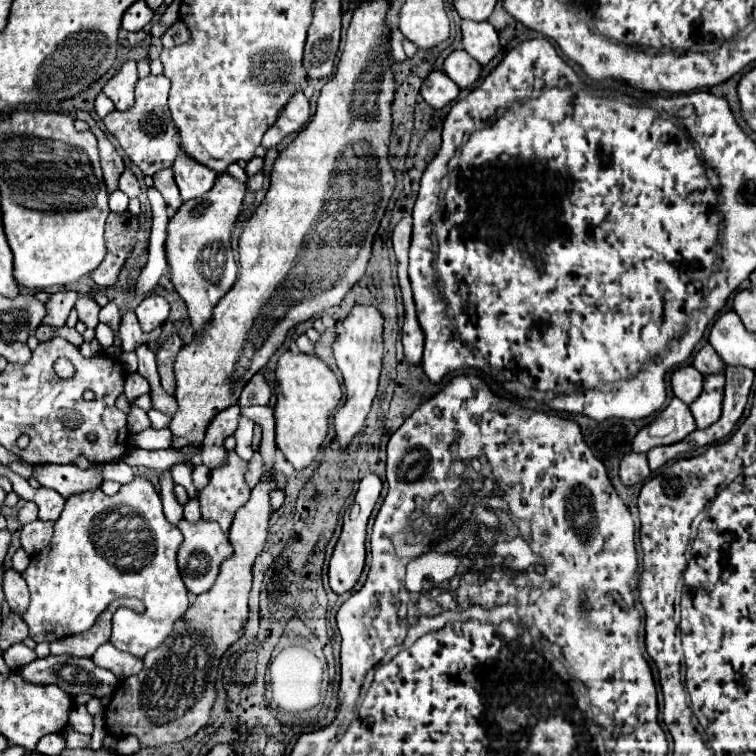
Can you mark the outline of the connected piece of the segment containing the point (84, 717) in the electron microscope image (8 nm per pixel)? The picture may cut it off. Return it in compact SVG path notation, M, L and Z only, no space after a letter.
M75 706L73 708L69 724L81 734L91 734L93 732L93 716L85 710L85 706Z

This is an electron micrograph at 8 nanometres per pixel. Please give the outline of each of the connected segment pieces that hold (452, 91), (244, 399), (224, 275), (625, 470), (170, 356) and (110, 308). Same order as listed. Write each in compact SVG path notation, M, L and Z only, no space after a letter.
M431 72L421 86L423 100L435 110L453 102L459 96L459 92L461 92L461 88L457 84L453 84L445 72Z
M257 372L249 382L247 386L243 388L243 394L239 398L239 406L245 408L245 406L253 406L253 404L269 404L271 400L271 388L269 384L265 382L263 374Z
M221 172L217 174L211 192L195 200L187 200L183 208L179 208L179 212L169 220L167 262L173 276L173 286L189 306L189 318L195 332L203 330L203 326L211 318L215 304L227 294L227 290L237 280L237 264L233 258L231 232L241 212L245 194L247 194L245 182L235 180L229 172Z
M627 452L621 460L621 470L619 476L623 480L623 484L631 486L637 482L647 480L647 476L651 474L649 464L647 464L647 456L645 454L637 454L637 452Z
M169 336L157 350L155 360L157 360L157 370L161 376L161 386L173 396L175 392L175 374L173 374L173 362L175 356L179 352L179 348L183 346L181 336Z
M109 302L105 308L101 308L101 314L99 314L99 320L103 322L103 324L107 324L107 326L111 326L111 330L113 330L113 334L115 334L115 344L117 344L117 348L121 348L121 338L119 338L119 324L121 324L121 312L119 312L119 308L113 304L113 302Z

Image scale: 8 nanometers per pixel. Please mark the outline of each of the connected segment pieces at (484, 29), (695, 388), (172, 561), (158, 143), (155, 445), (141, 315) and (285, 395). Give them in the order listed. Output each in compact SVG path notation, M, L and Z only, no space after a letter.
M463 20L461 32L463 32L465 52L473 56L479 64L487 66L499 52L499 36L489 22Z
M681 366L671 376L671 390L679 400L691 404L703 390L703 374L693 366Z
M137 476L131 484L123 484L121 490L113 496L103 494L99 488L71 496L59 520L55 522L51 544L37 552L23 572L31 594L31 602L23 612L23 620L29 626L29 636L35 642L51 644L63 636L73 636L89 630L111 600L139 598L147 606L143 614L143 638L111 638L111 642L119 650L143 658L151 648L157 648L171 634L173 622L185 614L189 604L187 588L177 570L177 548L181 542L181 532L167 522L159 494L145 478Z
M153 76L139 78L135 84L135 104L125 112L111 112L103 118L103 124L109 134L113 134L123 148L123 152L131 158L135 166L141 168L145 176L153 176L155 172L163 168L171 168L173 160L179 150L179 130L175 128L169 108L167 108L167 96L169 96L169 80L167 76Z
M167 428L163 430L143 430L143 432L131 432L129 434L129 444L143 448L143 450L161 450L161 448L169 448L171 444L171 432Z
M151 294L151 296L143 298L143 302L137 306L137 318L139 318L141 330L151 332L151 330L159 328L167 320L169 310L171 310L169 302L159 294Z
M287 350L277 364L277 402L275 402L275 422L277 422L277 448L295 466L295 470L305 470L311 466L325 442L329 418L341 402L343 390L335 374L317 356L293 354Z

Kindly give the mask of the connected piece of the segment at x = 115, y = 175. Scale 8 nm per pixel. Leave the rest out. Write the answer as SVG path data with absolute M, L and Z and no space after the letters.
M77 110L77 118L85 120L89 124L89 130L97 136L99 140L99 152L101 152L101 168L103 168L103 180L107 184L107 194L115 192L117 190L117 182L119 182L119 176L123 174L125 170L125 164L121 160L121 156L117 154L115 146L111 144L111 140L107 138L107 134L99 128L99 124L87 114L87 112L81 112Z

